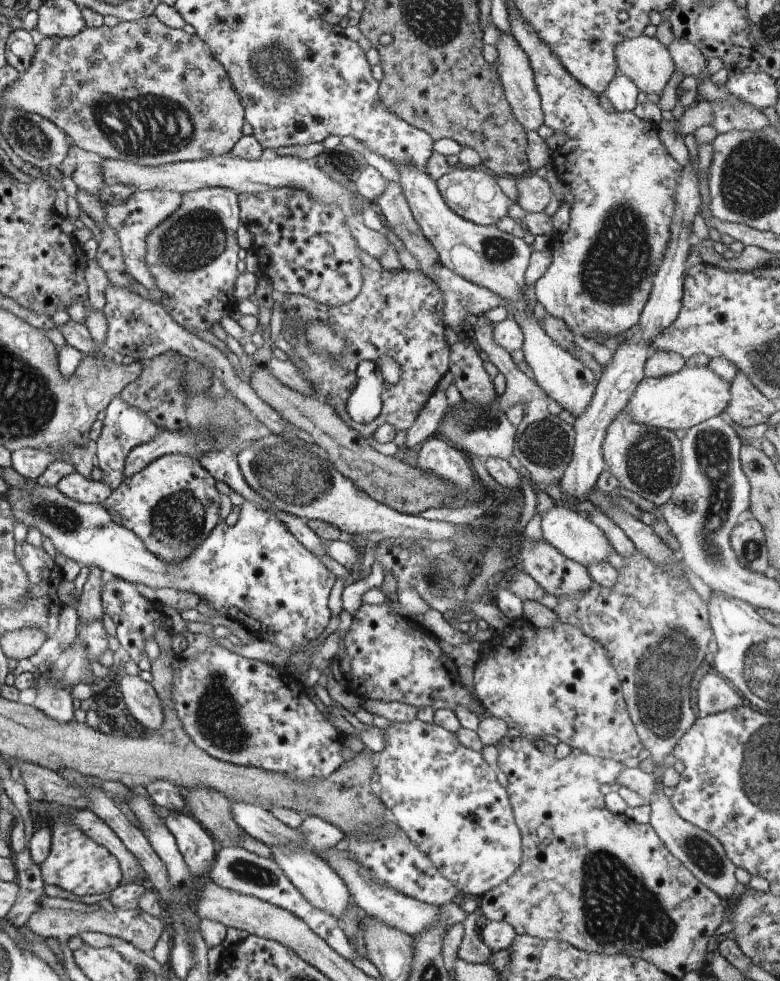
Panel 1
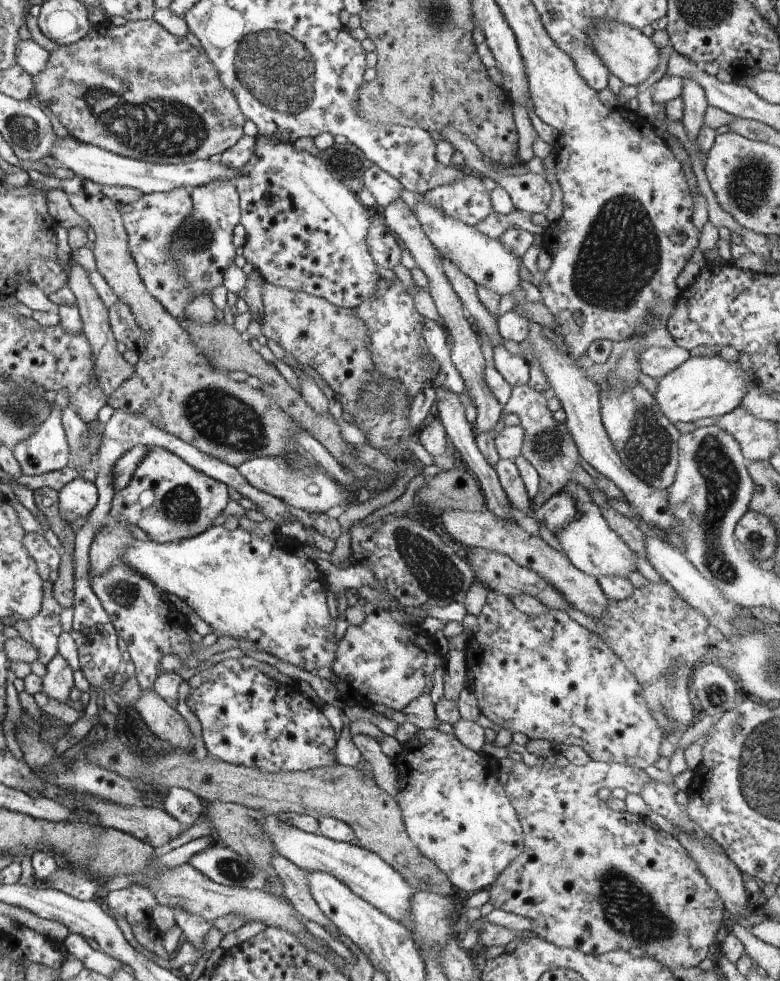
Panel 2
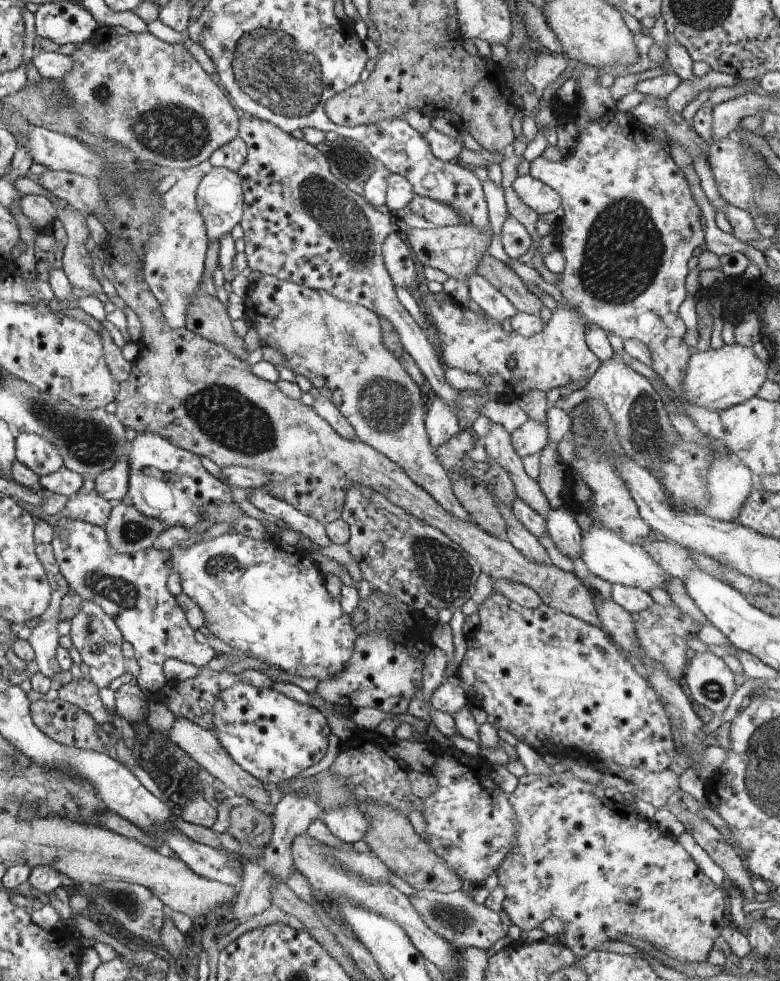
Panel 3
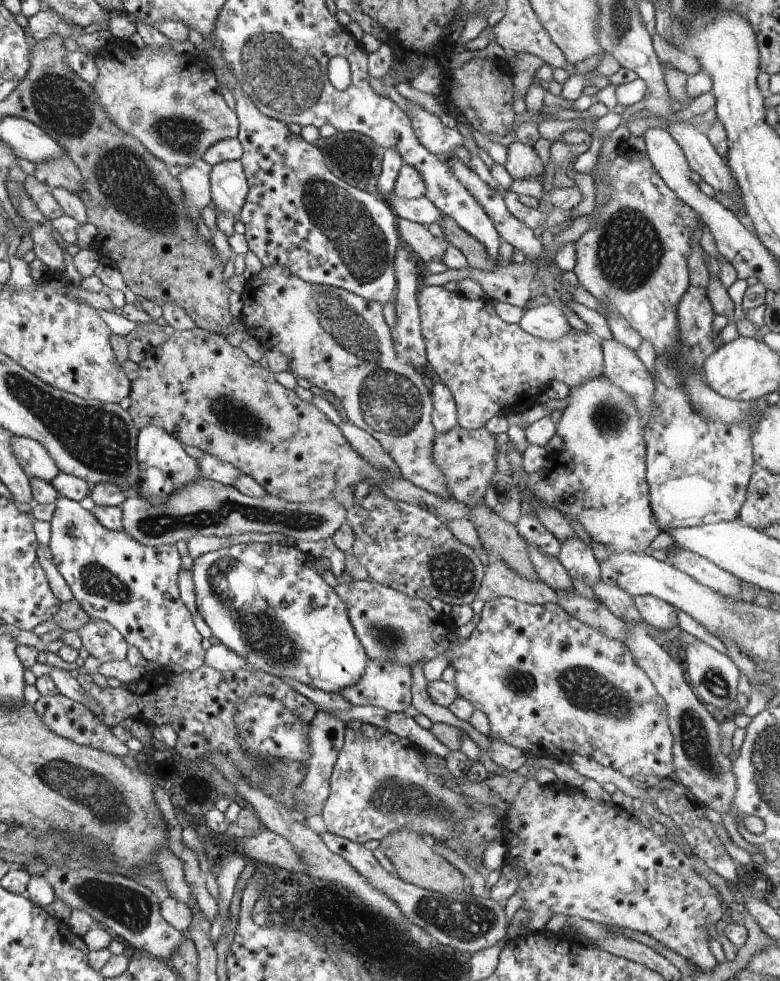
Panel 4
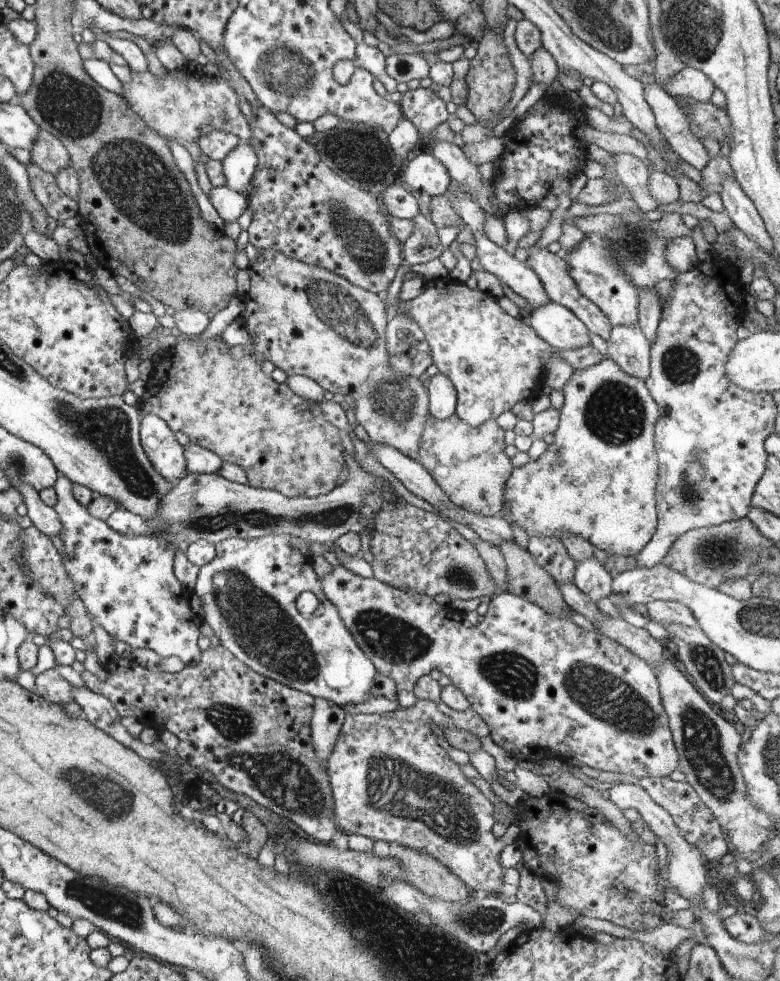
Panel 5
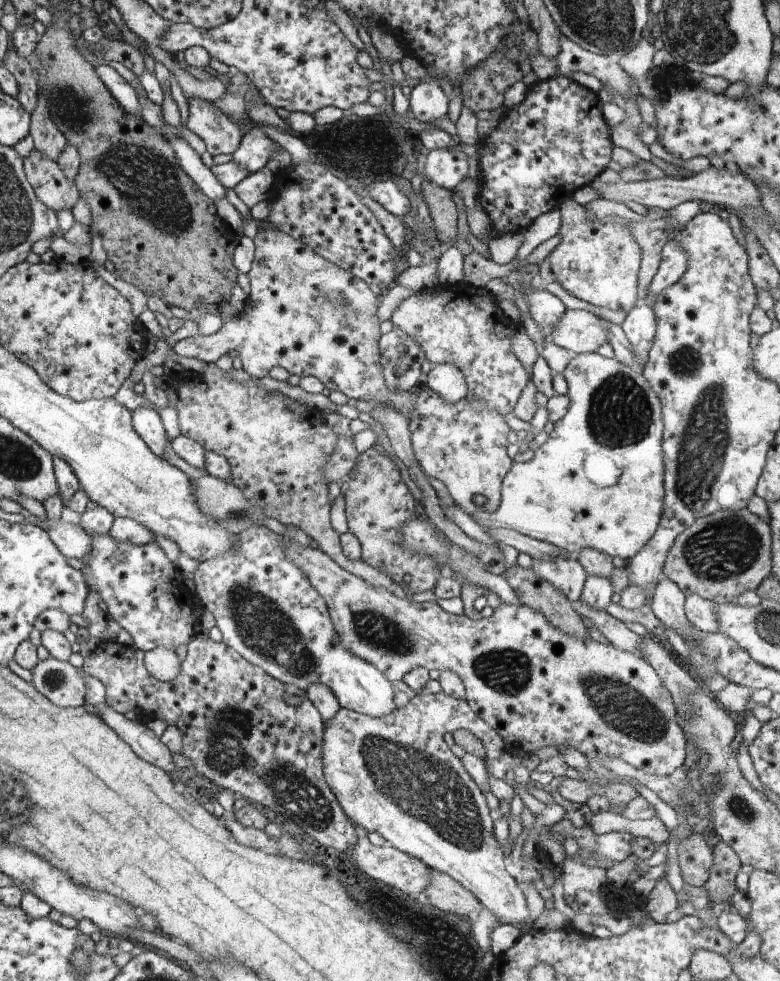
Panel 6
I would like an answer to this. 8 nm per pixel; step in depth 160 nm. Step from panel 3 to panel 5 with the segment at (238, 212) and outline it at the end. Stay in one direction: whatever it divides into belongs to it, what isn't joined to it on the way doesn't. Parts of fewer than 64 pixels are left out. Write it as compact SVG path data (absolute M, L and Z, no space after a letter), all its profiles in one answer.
M240 139L238 147L222 162L224 187L244 195L244 192L249 190L256 166L258 166L256 152L250 148L248 141Z

